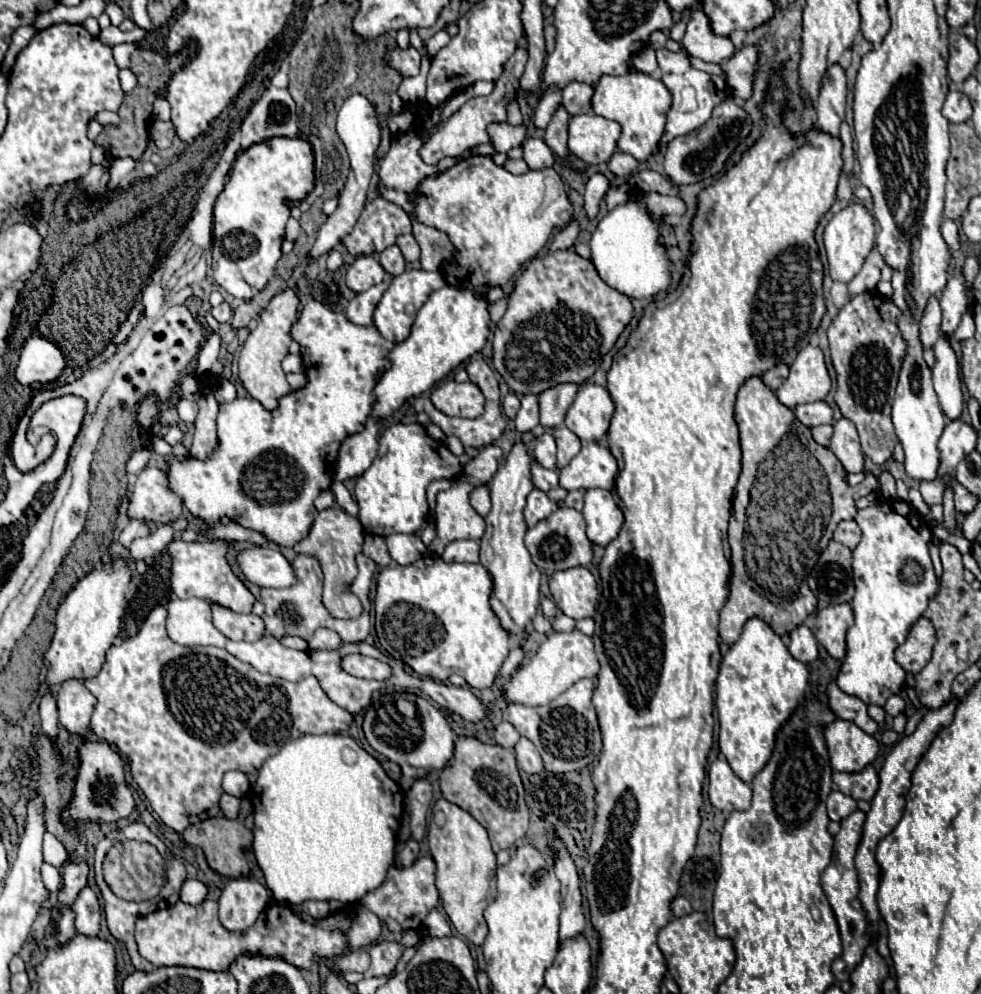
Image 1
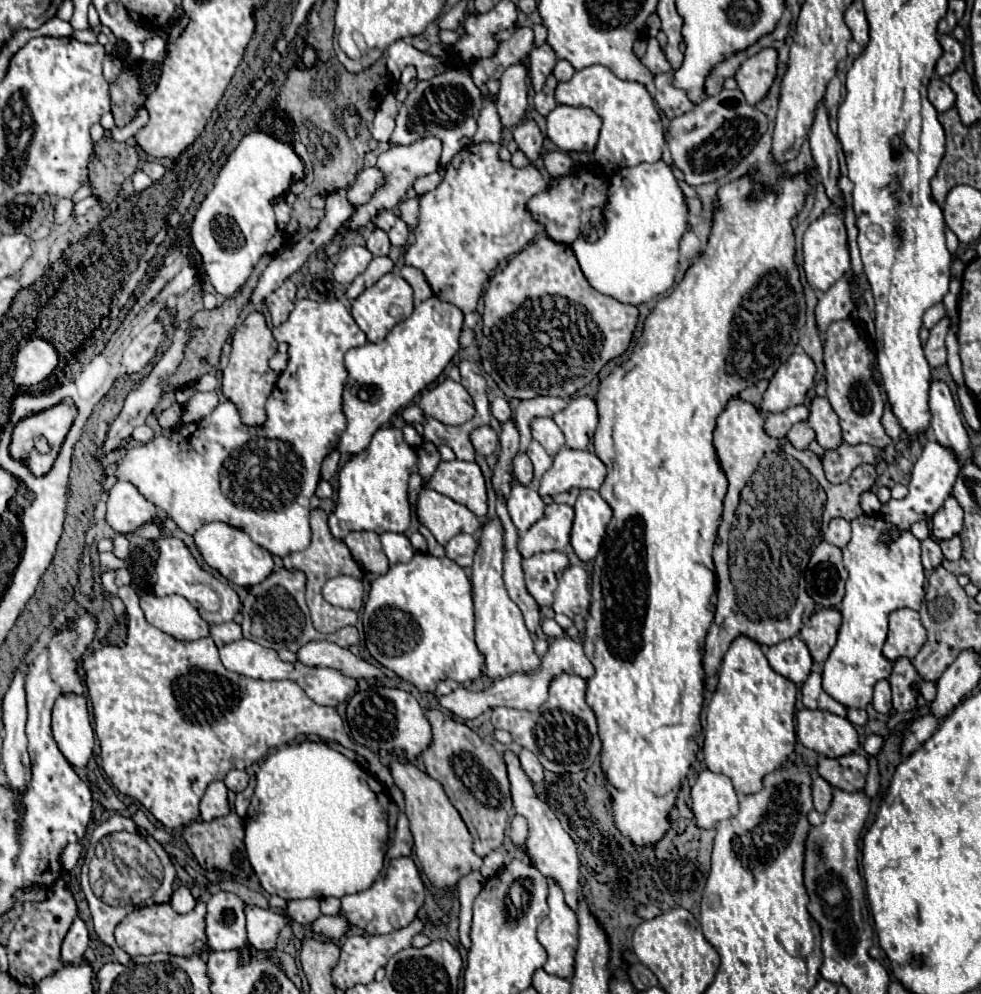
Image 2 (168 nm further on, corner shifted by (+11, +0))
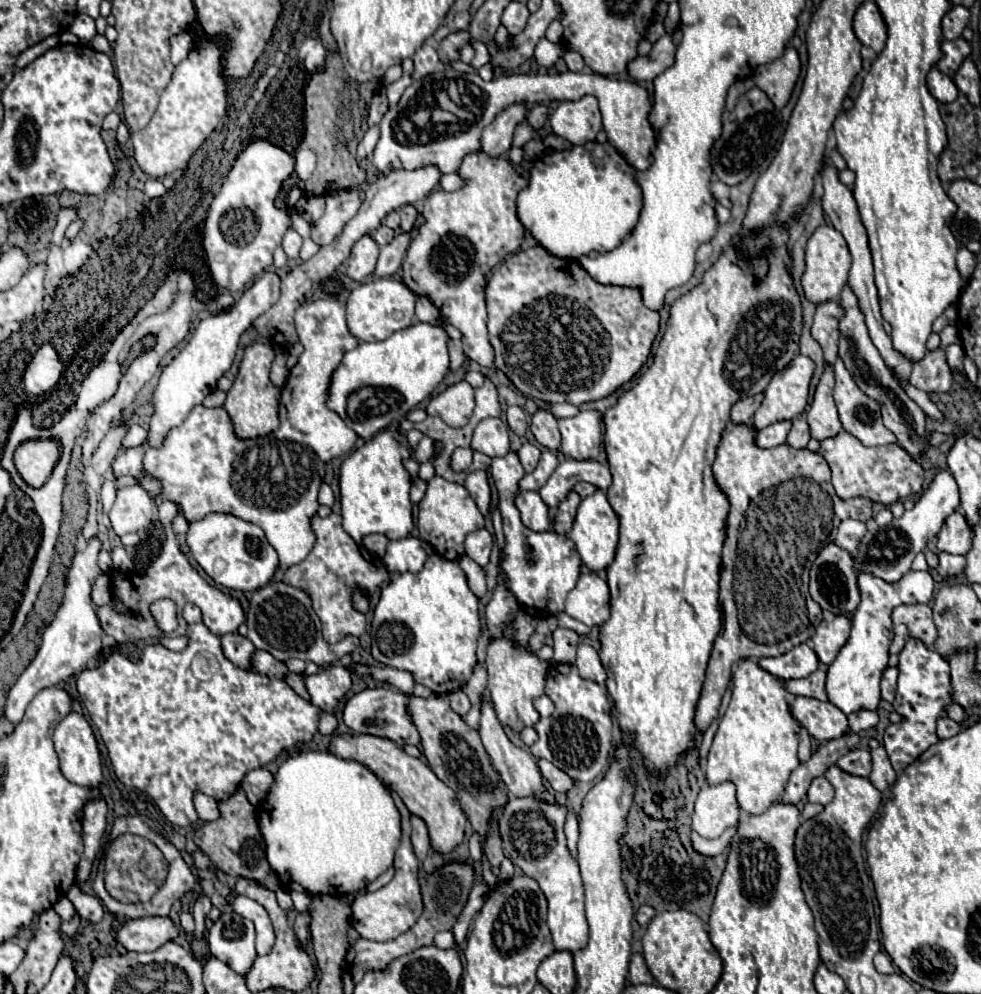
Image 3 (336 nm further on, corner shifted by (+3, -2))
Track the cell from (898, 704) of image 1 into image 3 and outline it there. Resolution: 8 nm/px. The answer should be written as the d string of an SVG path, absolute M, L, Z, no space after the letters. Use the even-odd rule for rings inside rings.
M889 667L881 679L881 697L887 703L893 703L895 691L897 691L897 667Z

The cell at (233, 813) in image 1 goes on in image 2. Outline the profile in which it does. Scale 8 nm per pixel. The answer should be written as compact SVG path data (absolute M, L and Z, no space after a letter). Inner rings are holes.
M213 781L201 803L199 803L199 809L201 809L201 819L203 821L211 821L211 819L217 819L217 817L223 817L229 813L229 803L227 803L227 787L223 781Z

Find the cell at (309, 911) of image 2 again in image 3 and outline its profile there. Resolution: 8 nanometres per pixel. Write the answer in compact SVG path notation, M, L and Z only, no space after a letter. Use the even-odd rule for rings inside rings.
M307 909L307 911L303 911L303 913L299 913L299 915L297 915L297 919L295 919L293 931L295 931L295 935L297 935L299 943L303 943L303 941L305 941L305 937L307 937L307 933L309 933L309 921L311 921L311 911L309 911L309 909Z

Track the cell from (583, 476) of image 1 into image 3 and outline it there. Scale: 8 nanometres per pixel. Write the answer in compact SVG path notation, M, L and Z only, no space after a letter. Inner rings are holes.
M567 457L563 463L559 463L555 475L551 475L551 479L539 489L539 495L549 507L555 507L579 481L593 483L597 489L607 491L607 487L611 485L609 467L593 459L577 461Z

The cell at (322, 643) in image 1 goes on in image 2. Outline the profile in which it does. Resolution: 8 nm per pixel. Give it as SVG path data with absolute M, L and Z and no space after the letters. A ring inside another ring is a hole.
M311 641L303 645L297 653L297 659L307 667L331 667L339 669L343 675L353 679L383 679L385 669L367 663L365 659L353 655L349 649L343 649L329 641Z

